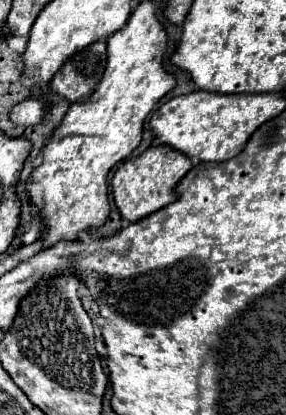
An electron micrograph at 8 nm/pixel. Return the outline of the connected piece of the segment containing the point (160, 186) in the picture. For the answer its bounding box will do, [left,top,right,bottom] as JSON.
[111,145,191,221]

